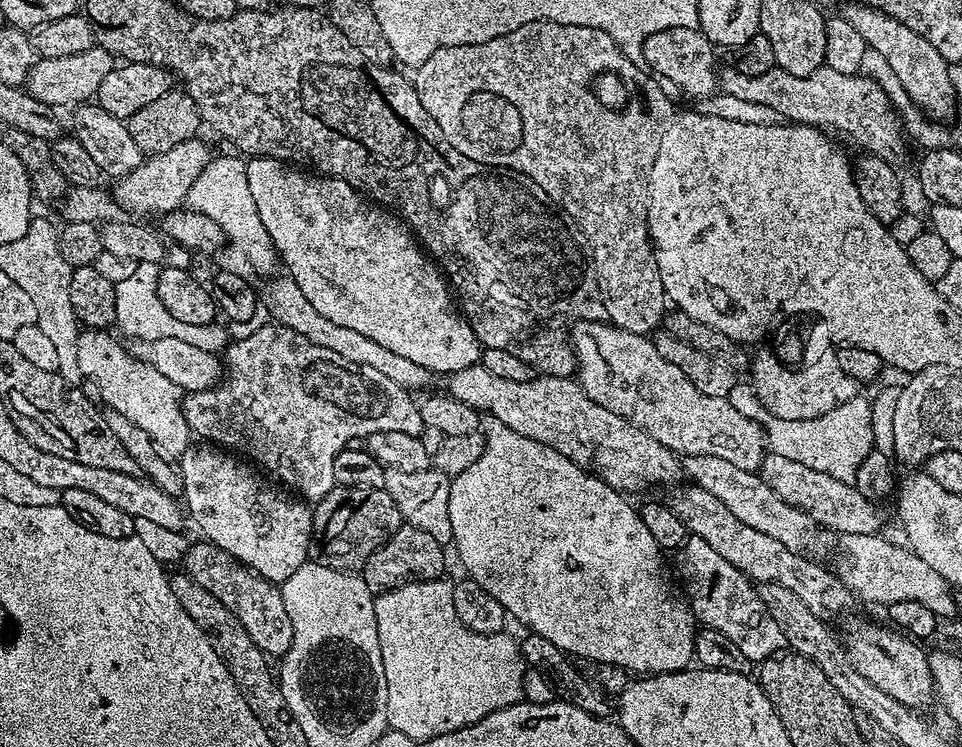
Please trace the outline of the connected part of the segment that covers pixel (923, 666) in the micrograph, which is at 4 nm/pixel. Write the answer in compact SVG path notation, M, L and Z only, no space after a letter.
M856 624L849 630L848 640L846 636L846 647L850 662L858 670L858 674L862 674L862 678L870 678L870 682L874 682L874 686L878 686L878 690L886 690L886 694L898 698L898 702L902 702L907 708L923 709L923 704L933 703L936 690L932 681L930 662L928 661L929 653L927 651L923 652L920 649L923 647L912 637L896 631L891 626L881 624Z

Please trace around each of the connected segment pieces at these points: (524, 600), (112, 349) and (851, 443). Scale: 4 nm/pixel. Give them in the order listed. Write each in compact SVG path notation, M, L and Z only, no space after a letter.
M489 419L484 433L484 449L478 462L466 466L462 474L451 477L450 486L450 526L452 527L452 544L460 555L460 564L465 568L467 579L478 582L486 594L494 594L498 602L502 602L505 613L516 620L521 620L528 627L529 633L550 638L554 646L573 658L581 656L584 660L593 660L593 665L613 664L625 668L630 674L651 674L657 676L663 672L681 672L689 667L694 660L694 638L698 631L698 621L692 614L692 606L688 603L685 593L678 587L677 581L668 577L664 569L665 553L654 542L650 530L642 523L637 505L631 504L627 495L610 487L600 477L592 475L584 468L579 468L570 458L558 454L550 446L542 442L534 442L534 438L526 438L518 434L518 430L510 430L502 422Z
M84 330L78 338L78 366L84 376L98 382L100 400L108 403L111 411L122 414L122 418L130 418L134 426L139 426L150 434L150 438L169 458L179 458L187 450L190 443L188 423L182 407L182 392L160 374L154 366L127 350L107 331Z
M737 382L734 390L730 390L728 399L730 406L738 410L738 414L746 414L746 418L757 420L764 429L767 447L774 454L782 454L785 458L794 458L794 462L802 462L802 466L810 466L810 470L822 470L830 474L830 478L838 478L842 482L852 484L858 474L858 466L862 458L871 452L891 453L894 446L894 426L891 419L876 420L872 424L872 404L858 394L850 398L850 402L842 402L842 406L834 406L830 414L822 414L818 418L805 420L787 420L777 416L769 416L756 398L756 390L748 382Z

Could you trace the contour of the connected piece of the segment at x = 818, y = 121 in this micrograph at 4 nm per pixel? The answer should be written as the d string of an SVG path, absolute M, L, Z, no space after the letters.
M731 66L725 67L718 76L718 88L720 92L730 94L734 98L742 98L745 102L758 102L761 106L770 106L770 110L778 110L778 114L793 124L808 124L811 128L827 130L829 133L841 132L848 140L853 140L865 153L877 156L889 162L896 159L904 152L906 145L906 133L901 125L897 109L892 109L892 100L884 93L884 88L876 80L871 80L865 74L838 74L838 70L830 70L822 67L814 70L809 76L795 76L786 74L781 68L771 68L766 74L751 76L750 74L738 74Z

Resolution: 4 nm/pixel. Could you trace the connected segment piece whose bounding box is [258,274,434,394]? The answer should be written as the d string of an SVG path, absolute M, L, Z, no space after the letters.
M287 274L275 276L273 275L271 277L273 280L264 289L261 287L258 292L258 300L262 305L263 311L265 308L272 315L269 317L275 323L286 326L290 330L310 338L310 342L314 342L318 346L326 346L326 350L334 350L334 354L342 354L342 358L346 358L346 362L370 365L373 370L378 370L385 378L398 382L398 386L407 388L413 394L423 393L428 390L423 390L423 388L431 386L434 374L430 370L426 370L426 366L418 366L418 362L410 362L410 358L402 358L402 354L394 354L394 350L386 350L386 346L378 346L378 342L373 342L371 338L366 338L366 334L357 334L355 330L346 330L346 326L338 326L338 322L330 322L330 318L322 318L322 314L318 314L318 310L314 310L314 306L310 306L310 301L306 298L306 294L302 294L302 290L298 290L298 282L294 282L292 277Z

